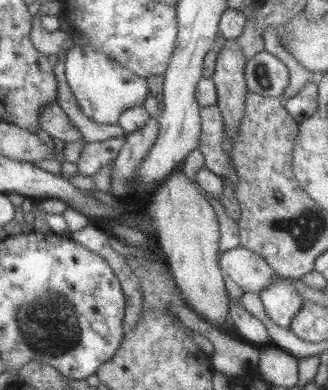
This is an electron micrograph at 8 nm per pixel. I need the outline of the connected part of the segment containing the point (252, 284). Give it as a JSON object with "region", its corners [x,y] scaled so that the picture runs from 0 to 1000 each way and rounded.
{"region":[[[732,631],[668,646],[665,682],[741,749],[787,754],[835,713],[851,713],[790,651]]]}

